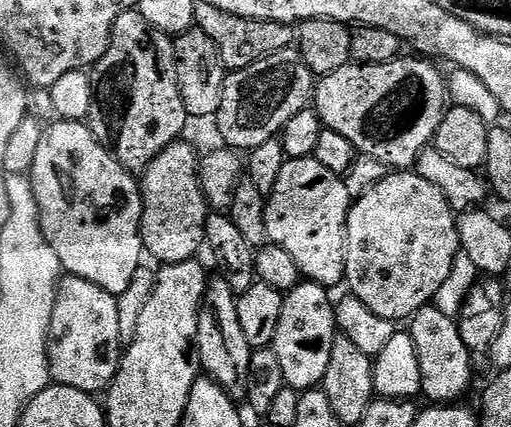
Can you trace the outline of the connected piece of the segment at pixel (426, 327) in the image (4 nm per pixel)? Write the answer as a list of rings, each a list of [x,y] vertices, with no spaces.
[[[434,305],[422,307],[409,320],[409,333],[417,345],[417,362],[421,365],[421,395],[431,405],[455,405],[471,387],[473,352],[461,339],[459,324],[445,317]]]

